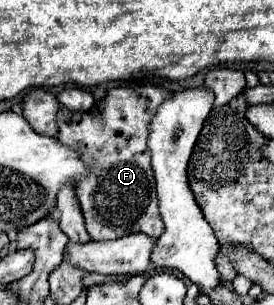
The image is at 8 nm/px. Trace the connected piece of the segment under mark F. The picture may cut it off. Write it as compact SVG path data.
M144 85L138 89L128 89L128 87L116 87L106 93L106 97L98 103L88 113L74 113L68 109L60 109L58 113L58 139L76 149L86 161L96 161L90 165L90 175L82 179L76 187L76 197L82 205L84 221L86 221L86 231L94 241L104 241L104 239L118 239L126 233L146 233L154 239L158 239L164 231L164 223L160 219L158 211L158 195L156 195L156 181L154 173L150 167L150 151L146 149L146 137L148 137L148 125L154 117L154 111L158 111L158 105L166 101L166 97L172 97L172 91L160 87L160 85Z

